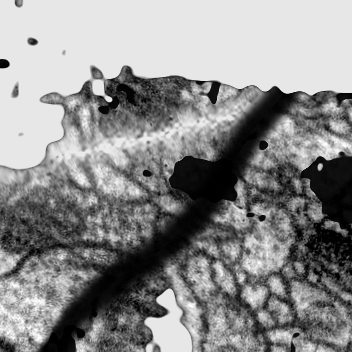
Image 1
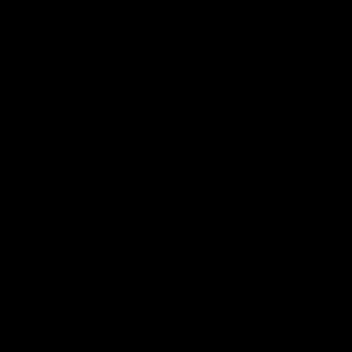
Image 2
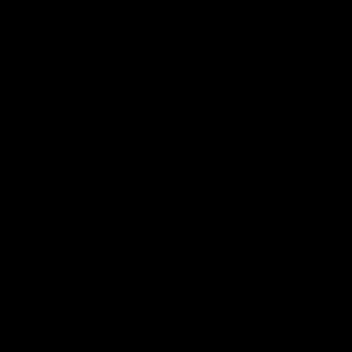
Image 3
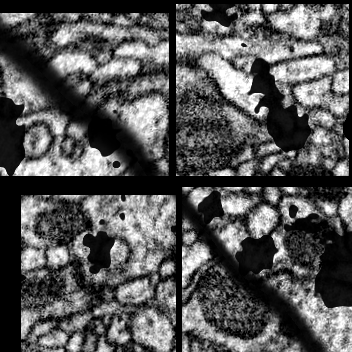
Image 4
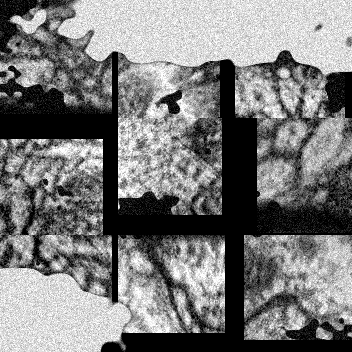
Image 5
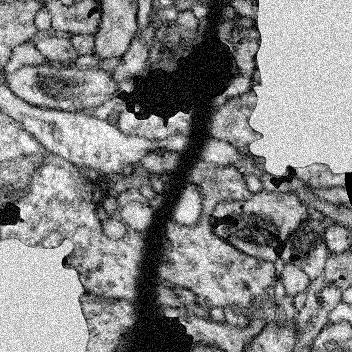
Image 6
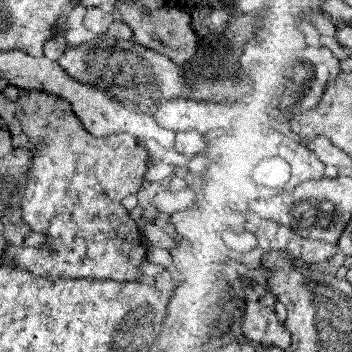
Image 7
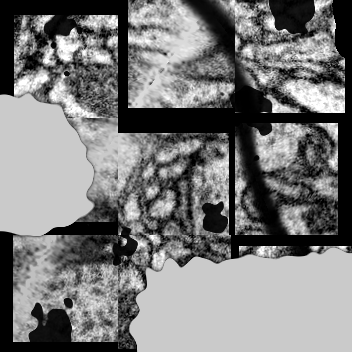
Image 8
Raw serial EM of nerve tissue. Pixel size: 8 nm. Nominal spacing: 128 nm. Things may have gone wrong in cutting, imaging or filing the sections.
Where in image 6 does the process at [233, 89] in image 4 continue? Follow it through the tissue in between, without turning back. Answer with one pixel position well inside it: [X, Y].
[119, 5]

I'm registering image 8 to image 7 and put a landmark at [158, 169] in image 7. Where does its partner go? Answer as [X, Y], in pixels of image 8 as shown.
[135, 171]

